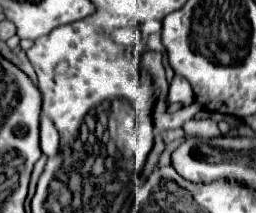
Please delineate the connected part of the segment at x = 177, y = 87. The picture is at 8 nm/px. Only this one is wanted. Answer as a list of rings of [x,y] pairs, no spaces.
[[[174,76],[172,84],[170,84],[170,94],[168,94],[168,100],[170,100],[170,102],[180,102],[182,106],[190,106],[190,104],[194,104],[194,94],[192,94],[192,88],[184,82],[184,78]]]

